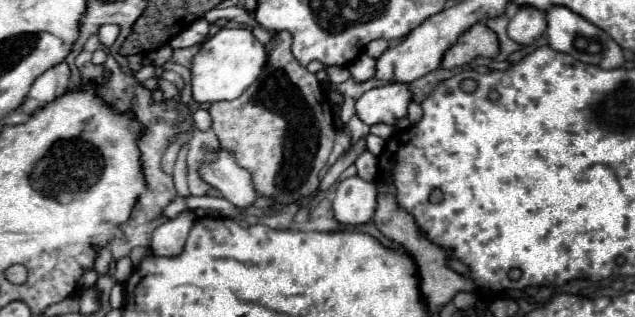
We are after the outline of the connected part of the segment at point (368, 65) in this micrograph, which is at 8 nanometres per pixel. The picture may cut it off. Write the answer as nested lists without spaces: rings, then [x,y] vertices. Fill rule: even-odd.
[[[361,55],[357,57],[351,65],[349,65],[349,71],[351,71],[351,79],[355,79],[357,83],[363,83],[363,81],[369,81],[375,77],[375,59],[369,57],[369,55]]]

